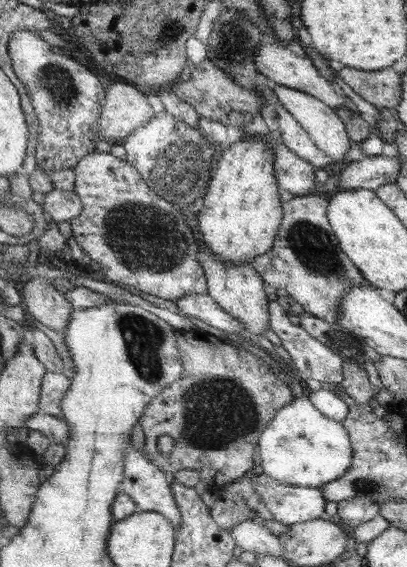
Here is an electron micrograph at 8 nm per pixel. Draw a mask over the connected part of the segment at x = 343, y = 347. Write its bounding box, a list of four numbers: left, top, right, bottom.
[299,312,382,363]

